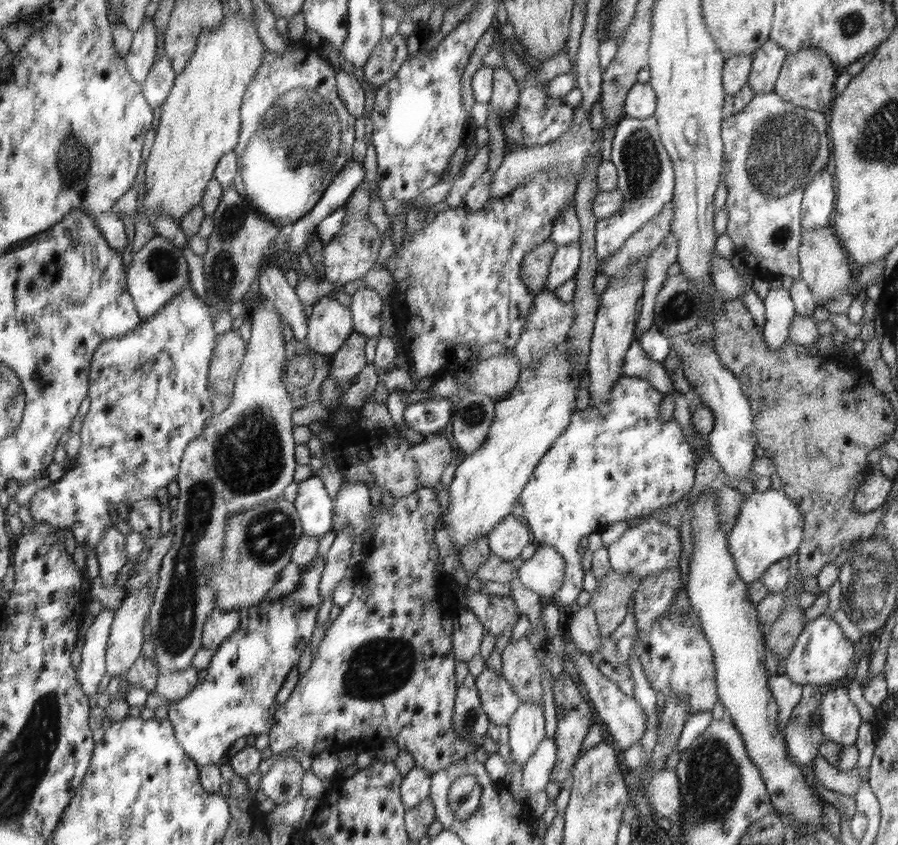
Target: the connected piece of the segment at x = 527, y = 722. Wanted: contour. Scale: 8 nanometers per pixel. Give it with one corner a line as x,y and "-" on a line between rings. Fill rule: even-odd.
524,701
507,724
511,756
522,768
544,740
544,709
538,701

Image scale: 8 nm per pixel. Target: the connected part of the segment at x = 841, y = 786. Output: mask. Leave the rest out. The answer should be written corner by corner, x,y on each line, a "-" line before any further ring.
819,755
811,765
817,782
820,782
824,788
835,790
843,795
856,795
856,791
862,785
862,781
869,781
868,770
862,772
858,766
854,766
854,768
844,772
844,770
838,770
838,768

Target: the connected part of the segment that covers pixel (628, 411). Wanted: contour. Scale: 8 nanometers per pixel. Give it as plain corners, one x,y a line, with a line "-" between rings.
623,376
618,380
617,386
612,390
610,402
607,403
607,406
602,411
598,411
590,406
590,409
586,414
583,414
578,410
573,415
573,419
567,430
564,432
564,435
554,442
553,448
541,459
541,463
537,465
537,469
533,473
533,477
527,483
525,491
522,492
522,500
519,501
523,506
524,511
521,518
534,534
536,543
539,545
554,547
565,559
565,584
562,586
561,590
558,591
558,594
554,594
553,596
555,606
568,606
570,604
576,605
578,594
583,590
582,582
585,573
580,562
582,556
578,553
581,539
588,537
592,533
599,533
608,525
612,525
616,522
628,522
637,517
648,517
654,512
661,510
662,507
666,506
666,503
674,503
681,500
683,496
686,496
686,494
690,494
694,484
695,468
698,460
693,451
694,446
686,440
684,430
682,430
682,428
677,424
676,420
673,419
671,422
664,423
658,419
658,408
664,396
666,396
666,394
660,393
656,388
654,388
652,382
645,377

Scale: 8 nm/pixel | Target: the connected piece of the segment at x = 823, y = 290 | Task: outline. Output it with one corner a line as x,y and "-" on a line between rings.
832,226
806,229
798,251
801,278
814,294
816,306
824,303
838,294
838,291
850,287
850,268
848,268
848,253
844,252
838,236
832,234

